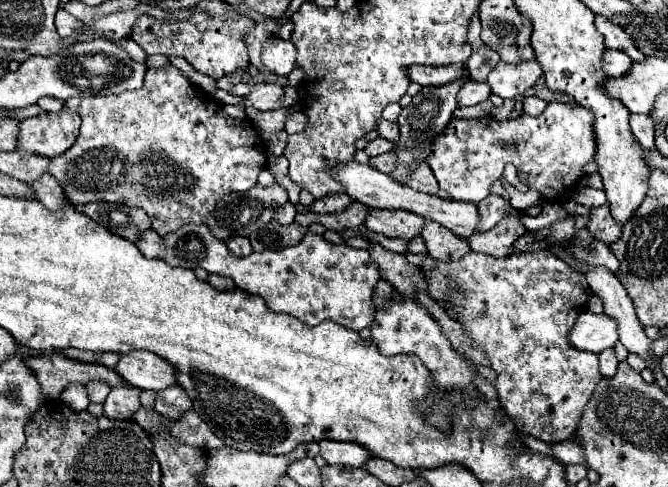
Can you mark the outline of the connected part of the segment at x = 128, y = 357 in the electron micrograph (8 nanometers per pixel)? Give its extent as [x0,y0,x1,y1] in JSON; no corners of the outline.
[116,351,176,391]

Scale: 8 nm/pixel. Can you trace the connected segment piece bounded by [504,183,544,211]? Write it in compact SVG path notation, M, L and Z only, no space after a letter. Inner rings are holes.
M504 183L504 187L506 187L506 191L510 193L510 205L512 205L514 209L518 209L518 211L526 211L526 209L530 209L530 207L534 207L534 205L542 205L542 203L544 203L542 195L540 195L536 189L518 191L518 189L512 187L510 183Z

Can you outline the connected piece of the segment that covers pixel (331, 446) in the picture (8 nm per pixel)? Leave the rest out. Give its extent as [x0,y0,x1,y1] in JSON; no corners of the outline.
[320,441,372,467]

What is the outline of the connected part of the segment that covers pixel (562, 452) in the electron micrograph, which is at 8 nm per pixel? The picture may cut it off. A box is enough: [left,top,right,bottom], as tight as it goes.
[550,439,584,465]

